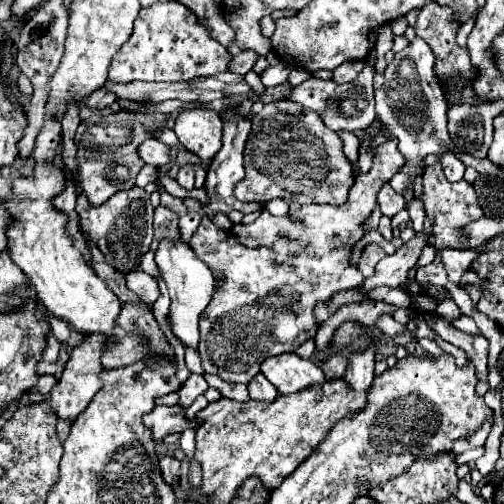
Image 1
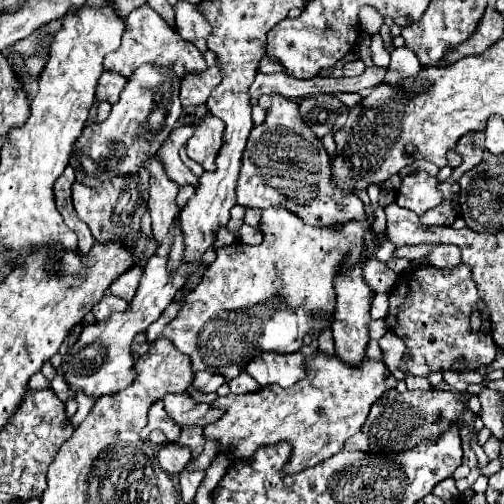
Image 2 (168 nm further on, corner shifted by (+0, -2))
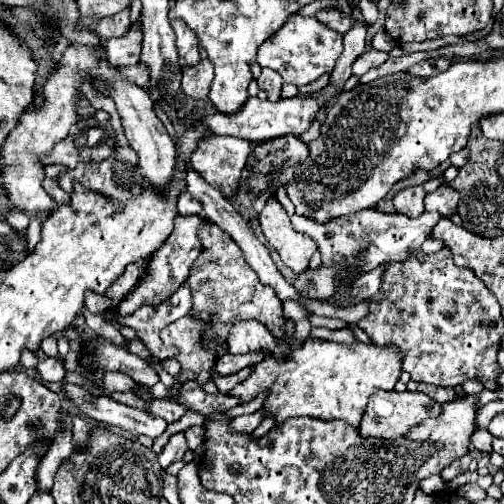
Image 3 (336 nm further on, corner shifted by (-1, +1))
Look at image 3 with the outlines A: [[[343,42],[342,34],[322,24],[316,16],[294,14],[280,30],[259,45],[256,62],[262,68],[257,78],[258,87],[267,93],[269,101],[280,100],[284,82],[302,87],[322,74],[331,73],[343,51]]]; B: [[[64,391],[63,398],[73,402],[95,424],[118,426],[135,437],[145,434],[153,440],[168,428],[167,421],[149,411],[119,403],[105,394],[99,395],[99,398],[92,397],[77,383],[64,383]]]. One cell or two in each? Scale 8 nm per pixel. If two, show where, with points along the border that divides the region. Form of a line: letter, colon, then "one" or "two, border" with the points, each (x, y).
A: two, border (262, 67), (274, 69), (284, 81)
B: one

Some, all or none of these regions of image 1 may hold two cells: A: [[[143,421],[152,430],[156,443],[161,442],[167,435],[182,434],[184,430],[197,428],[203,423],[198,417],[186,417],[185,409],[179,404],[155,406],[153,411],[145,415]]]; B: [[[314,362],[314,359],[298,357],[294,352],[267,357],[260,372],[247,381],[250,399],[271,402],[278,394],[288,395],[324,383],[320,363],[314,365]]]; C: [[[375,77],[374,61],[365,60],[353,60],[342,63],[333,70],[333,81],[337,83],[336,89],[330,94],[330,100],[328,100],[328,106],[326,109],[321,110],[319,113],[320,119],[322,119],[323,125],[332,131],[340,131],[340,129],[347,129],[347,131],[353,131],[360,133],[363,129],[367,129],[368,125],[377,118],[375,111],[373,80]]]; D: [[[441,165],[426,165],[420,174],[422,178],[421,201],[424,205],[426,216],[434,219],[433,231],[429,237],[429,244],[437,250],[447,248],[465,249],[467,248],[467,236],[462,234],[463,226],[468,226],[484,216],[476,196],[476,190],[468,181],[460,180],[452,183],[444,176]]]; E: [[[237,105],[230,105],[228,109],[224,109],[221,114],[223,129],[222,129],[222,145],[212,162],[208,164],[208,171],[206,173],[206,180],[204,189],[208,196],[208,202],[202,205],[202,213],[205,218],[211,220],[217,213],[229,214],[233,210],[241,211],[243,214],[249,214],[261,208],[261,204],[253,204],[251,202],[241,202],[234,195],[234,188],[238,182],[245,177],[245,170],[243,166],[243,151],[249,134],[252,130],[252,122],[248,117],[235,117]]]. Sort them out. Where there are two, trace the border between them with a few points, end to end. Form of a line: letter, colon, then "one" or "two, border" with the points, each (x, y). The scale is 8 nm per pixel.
A: one
B: two, border (259, 373), (270, 383), (278, 393)
C: two, border (366, 62), (355, 77), (348, 82), (337, 85)
D: one
E: one

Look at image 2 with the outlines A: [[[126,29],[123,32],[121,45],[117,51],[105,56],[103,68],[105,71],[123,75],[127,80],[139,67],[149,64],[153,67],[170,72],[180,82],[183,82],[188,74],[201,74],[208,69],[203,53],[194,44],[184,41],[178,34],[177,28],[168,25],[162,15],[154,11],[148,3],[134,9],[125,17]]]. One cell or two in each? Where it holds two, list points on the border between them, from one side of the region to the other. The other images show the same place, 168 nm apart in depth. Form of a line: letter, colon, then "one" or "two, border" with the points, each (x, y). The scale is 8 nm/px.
A: one

